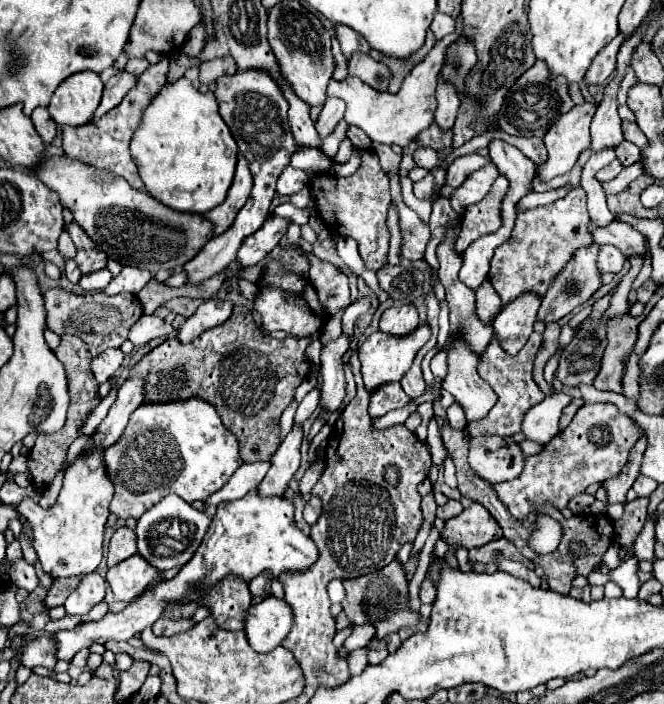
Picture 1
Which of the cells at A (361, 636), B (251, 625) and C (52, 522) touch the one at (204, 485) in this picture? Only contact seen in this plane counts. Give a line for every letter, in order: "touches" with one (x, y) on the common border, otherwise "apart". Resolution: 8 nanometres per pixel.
A: apart
B: apart
C: touches (110, 479)

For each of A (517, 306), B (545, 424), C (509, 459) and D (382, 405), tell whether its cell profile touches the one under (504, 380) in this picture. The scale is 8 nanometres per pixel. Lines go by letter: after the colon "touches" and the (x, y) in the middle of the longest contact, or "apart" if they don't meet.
A: touches (506, 350)
B: touches (528, 410)
C: touches (488, 434)
D: apart

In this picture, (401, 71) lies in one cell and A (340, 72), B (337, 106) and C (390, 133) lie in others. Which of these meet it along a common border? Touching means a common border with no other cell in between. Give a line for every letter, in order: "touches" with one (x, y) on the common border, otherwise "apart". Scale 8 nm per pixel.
A: apart
B: apart
C: touches (412, 69)

